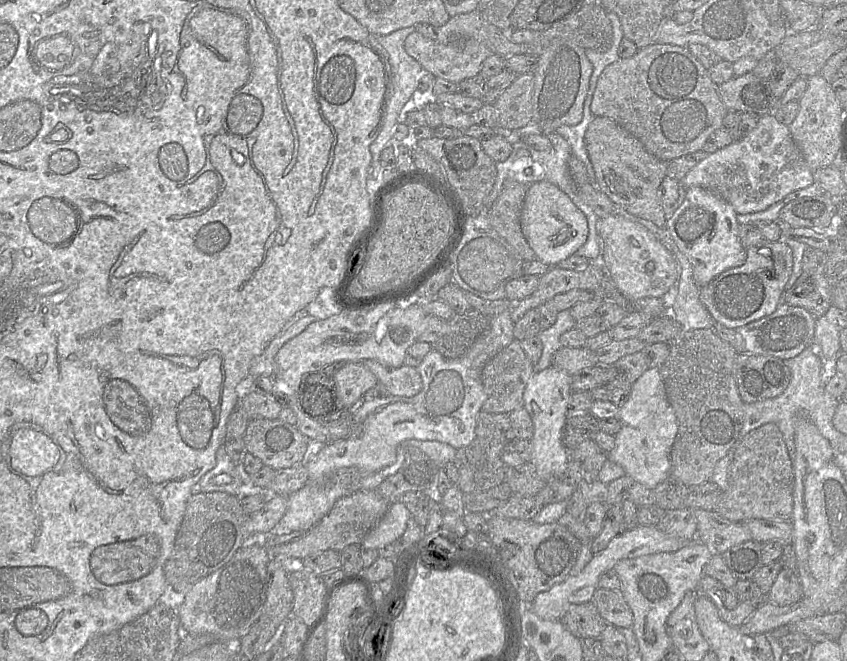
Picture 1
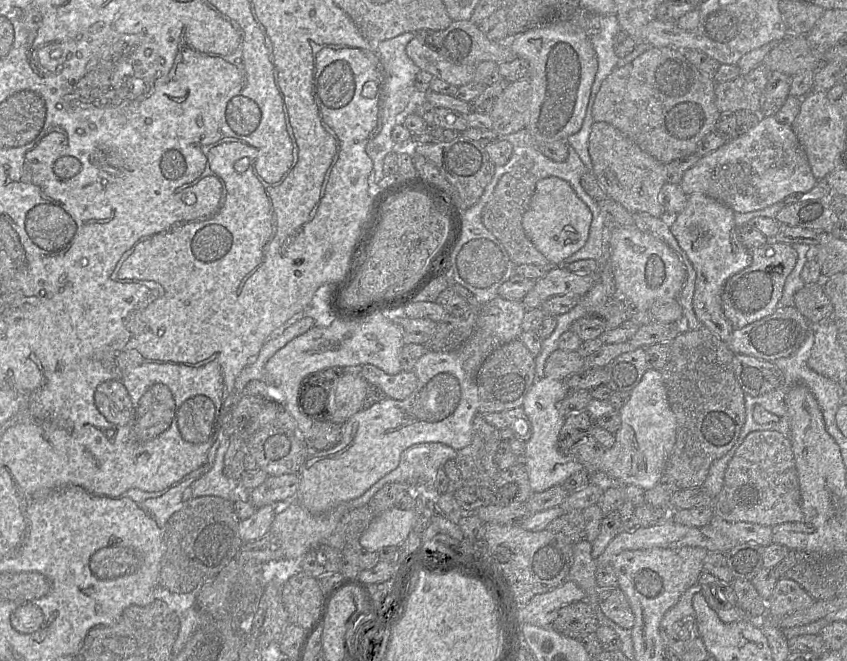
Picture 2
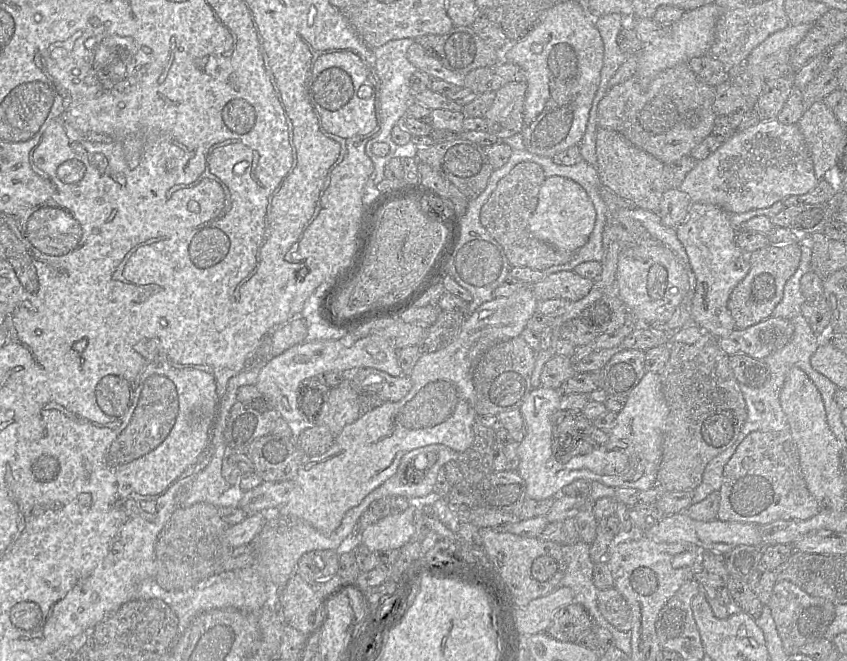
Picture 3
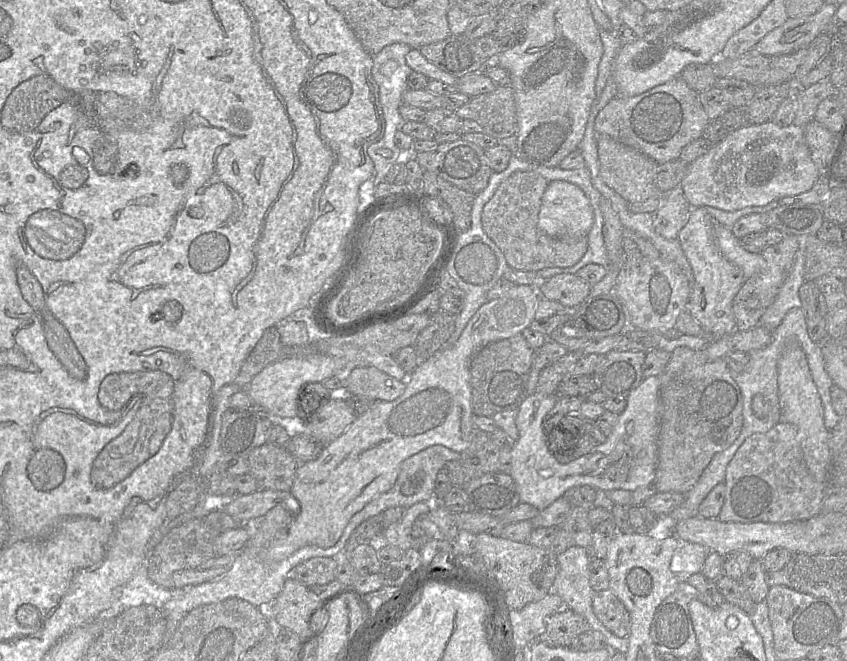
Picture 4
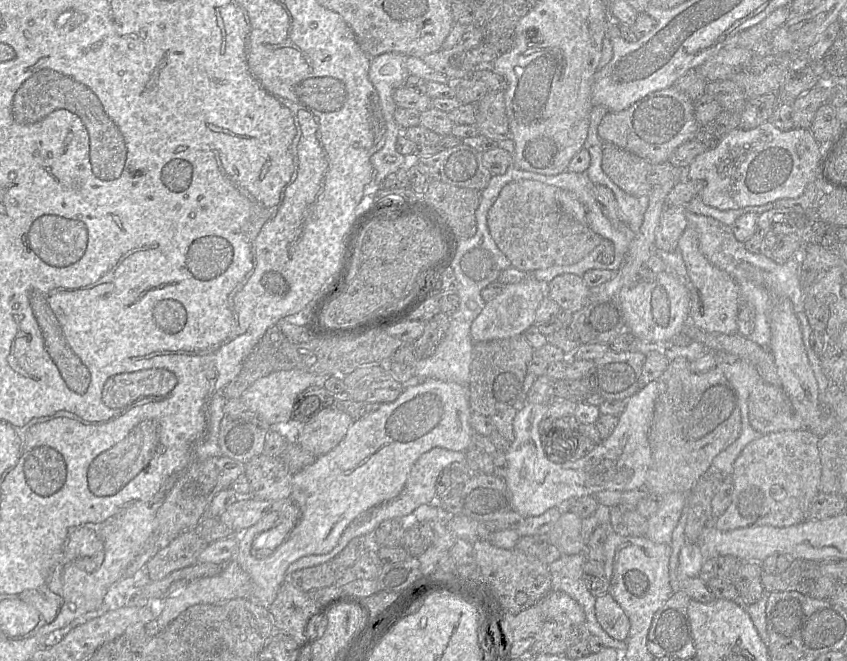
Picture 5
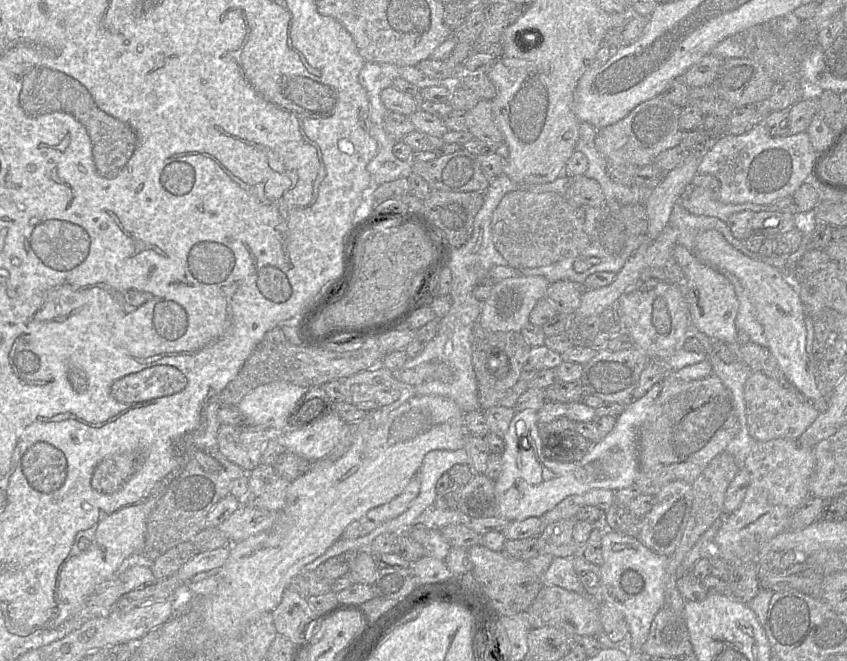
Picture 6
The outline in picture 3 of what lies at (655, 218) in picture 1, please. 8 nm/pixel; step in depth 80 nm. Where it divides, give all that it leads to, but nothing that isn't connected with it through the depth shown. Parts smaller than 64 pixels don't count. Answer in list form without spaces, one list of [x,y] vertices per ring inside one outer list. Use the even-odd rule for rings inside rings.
[[[601,127],[596,132],[596,155],[596,169],[603,186],[639,208],[658,213],[660,200],[666,190],[662,162],[634,146],[618,132]]]

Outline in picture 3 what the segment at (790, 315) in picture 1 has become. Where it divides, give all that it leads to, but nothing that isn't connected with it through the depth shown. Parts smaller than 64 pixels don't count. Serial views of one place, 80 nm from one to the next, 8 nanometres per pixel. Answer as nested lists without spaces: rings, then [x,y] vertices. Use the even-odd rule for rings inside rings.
[[[772,317],[746,329],[735,329],[719,339],[720,348],[729,356],[746,354],[763,360],[783,348],[792,338],[794,325],[791,320]]]

